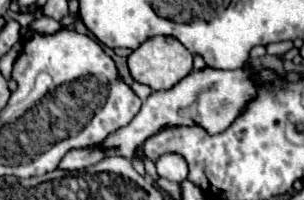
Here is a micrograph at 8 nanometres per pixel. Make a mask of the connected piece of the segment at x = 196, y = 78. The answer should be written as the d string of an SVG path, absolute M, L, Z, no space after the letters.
M204 69L204 71L192 71L186 75L178 85L174 85L168 91L156 91L152 93L146 103L142 105L140 113L126 125L108 135L100 145L84 147L84 149L72 149L64 155L60 161L60 169L64 171L80 171L84 167L90 167L104 157L126 157L130 159L136 149L140 149L140 143L148 139L148 135L154 135L160 131L160 127L168 127L168 123L176 125L188 125L188 123L200 123L208 133L216 135L220 131L226 131L232 119L240 115L244 103L252 99L256 93L256 85L252 81L252 75L248 69L238 69L238 71L216 71L216 69Z

